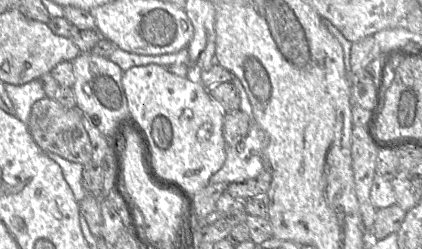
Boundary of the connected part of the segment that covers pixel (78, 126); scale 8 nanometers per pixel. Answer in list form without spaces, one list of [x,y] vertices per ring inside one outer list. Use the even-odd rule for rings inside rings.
[[[44,97],[33,104],[27,128],[43,152],[52,152],[82,165],[92,160],[91,141],[82,122],[82,112],[77,106],[67,108],[55,99]]]

